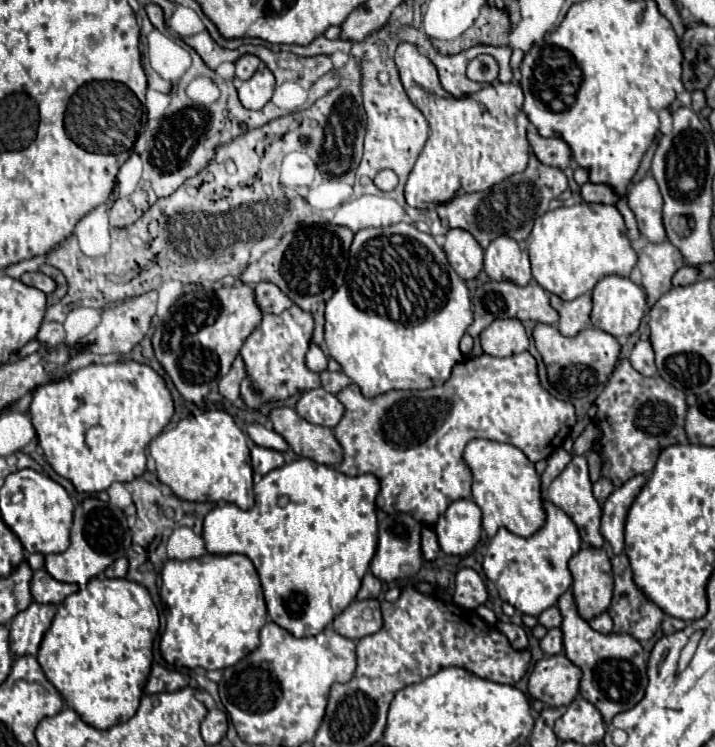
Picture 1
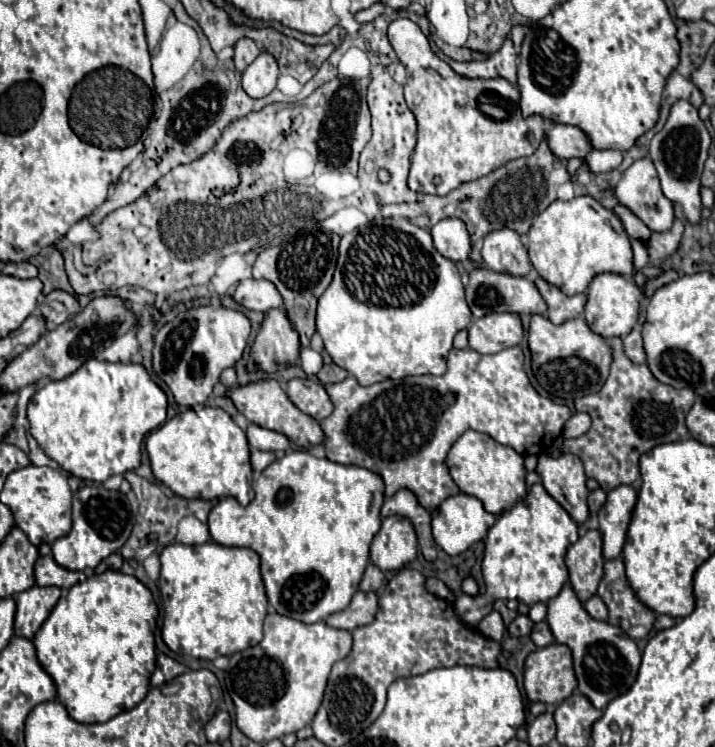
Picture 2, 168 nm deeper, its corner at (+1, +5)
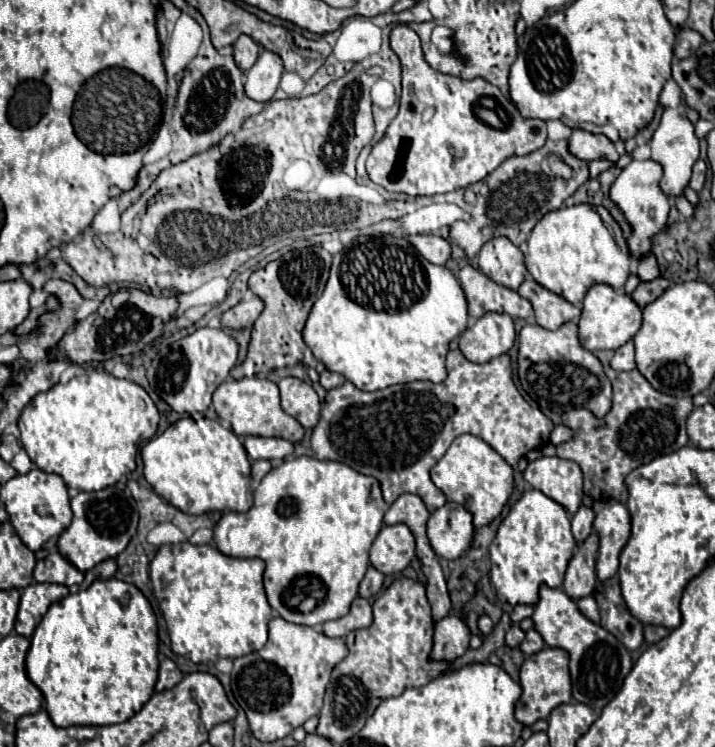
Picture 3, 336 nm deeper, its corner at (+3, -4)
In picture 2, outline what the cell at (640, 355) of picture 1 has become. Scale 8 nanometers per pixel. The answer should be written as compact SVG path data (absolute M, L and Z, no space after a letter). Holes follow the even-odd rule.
M635 326L625 338L625 354L635 362L635 364L645 364L647 362L647 354L643 350L643 340L641 340L641 328Z

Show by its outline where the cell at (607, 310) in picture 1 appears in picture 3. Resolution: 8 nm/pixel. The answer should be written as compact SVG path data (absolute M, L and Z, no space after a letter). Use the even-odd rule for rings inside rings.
M593 285L587 291L579 319L579 341L587 351L619 349L627 341L631 341L639 329L641 329L641 309L627 293L617 291L609 285Z

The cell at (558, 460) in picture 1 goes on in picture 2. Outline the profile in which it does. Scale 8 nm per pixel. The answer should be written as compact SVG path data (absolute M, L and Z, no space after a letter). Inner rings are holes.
M541 482L533 484L527 498L503 512L487 532L481 564L487 594L501 600L517 600L527 606L551 600L569 580L565 552L577 538L577 524L565 508L547 494Z

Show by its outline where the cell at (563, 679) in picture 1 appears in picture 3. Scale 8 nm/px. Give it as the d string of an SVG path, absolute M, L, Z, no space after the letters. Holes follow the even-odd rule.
M543 647L539 653L533 653L523 659L519 669L519 683L521 683L521 699L515 707L515 719L521 725L531 727L539 719L547 719L549 713L571 701L571 677L569 677L569 653L559 647Z

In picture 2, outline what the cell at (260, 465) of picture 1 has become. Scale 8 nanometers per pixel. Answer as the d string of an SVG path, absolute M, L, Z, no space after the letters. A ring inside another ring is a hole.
M253 450L251 452L251 466L253 466L255 472L265 470L273 460L275 460L273 452L263 452L263 450Z

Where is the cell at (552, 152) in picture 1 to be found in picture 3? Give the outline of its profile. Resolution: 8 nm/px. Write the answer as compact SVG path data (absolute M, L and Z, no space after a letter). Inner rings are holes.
M575 129L569 137L569 151L583 159L583 161L593 161L593 159L607 159L617 163L619 153L605 135L593 135L583 129Z

